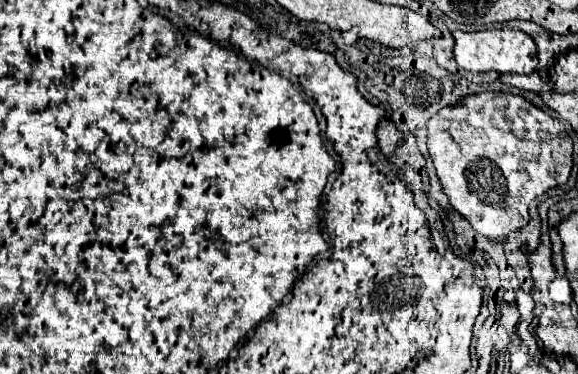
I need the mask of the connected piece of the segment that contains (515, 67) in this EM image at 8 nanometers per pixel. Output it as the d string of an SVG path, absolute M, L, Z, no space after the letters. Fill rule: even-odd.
M491 29L491 31L475 31L475 33L463 33L463 31L453 31L455 37L455 59L457 65L483 73L483 71L497 71L497 73L531 73L539 65L537 59L537 45L535 41L519 31L519 29Z

